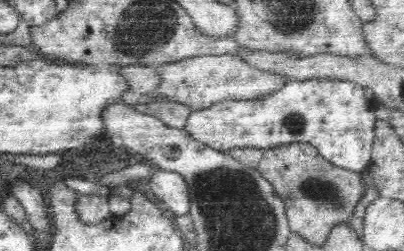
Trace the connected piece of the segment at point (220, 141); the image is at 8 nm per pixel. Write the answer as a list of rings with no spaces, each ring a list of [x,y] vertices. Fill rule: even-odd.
[[[288,80],[280,90],[254,100],[226,99],[205,109],[191,111],[184,130],[198,142],[220,152],[234,148],[276,148],[286,144],[308,143],[315,146],[320,156],[334,164],[359,173],[371,165],[371,148],[375,139],[375,104],[366,100],[363,87],[347,80]]]

